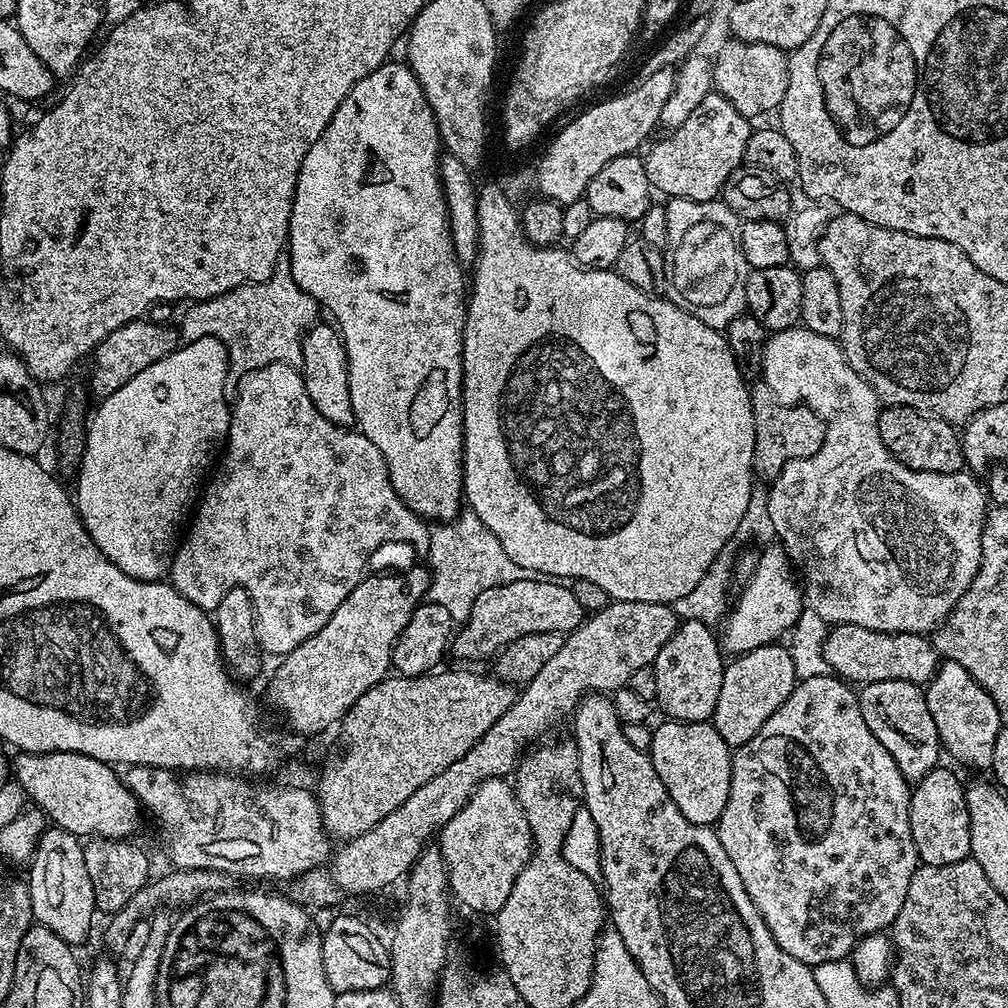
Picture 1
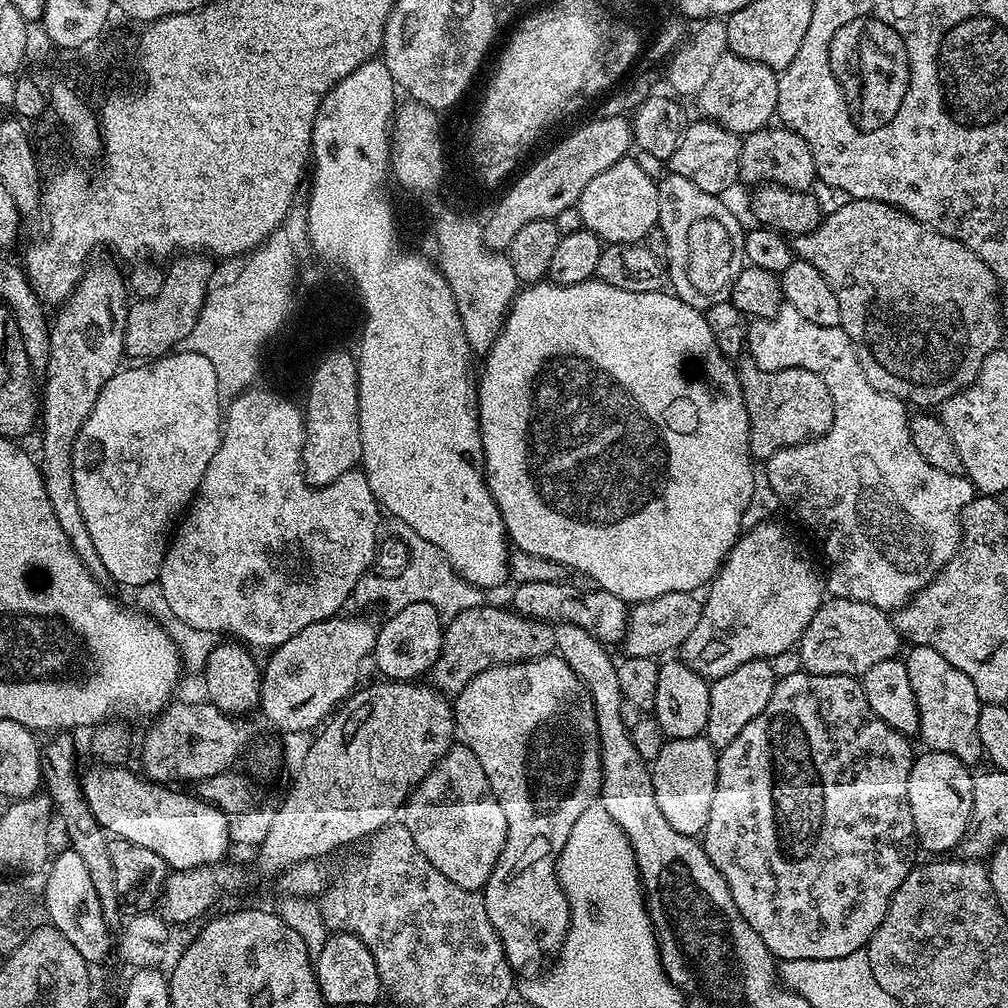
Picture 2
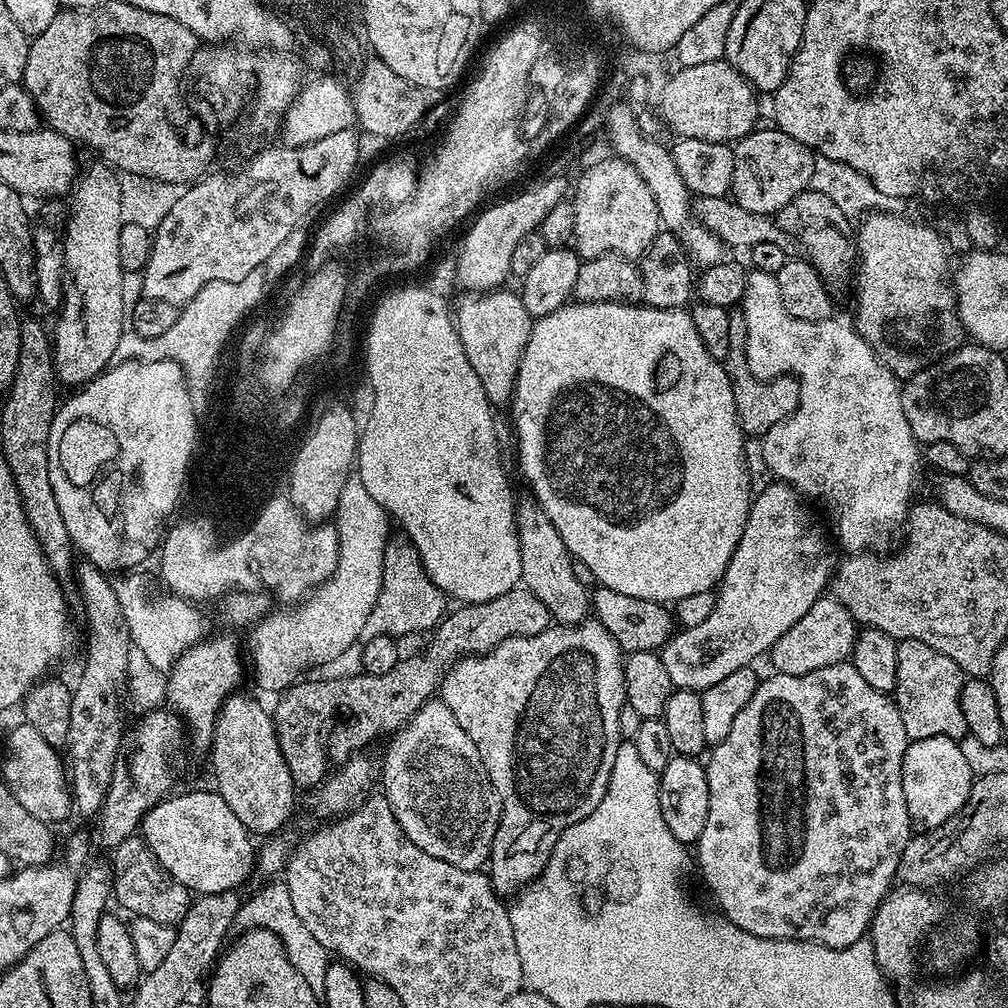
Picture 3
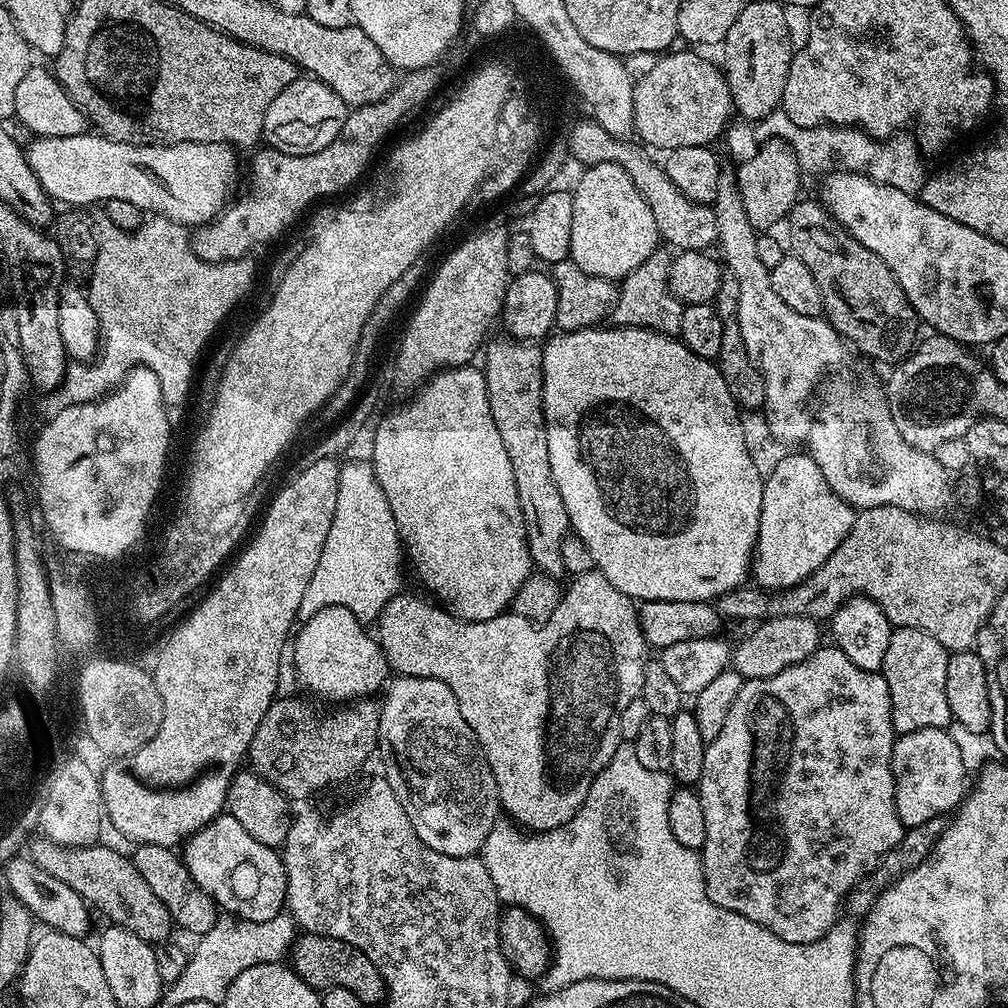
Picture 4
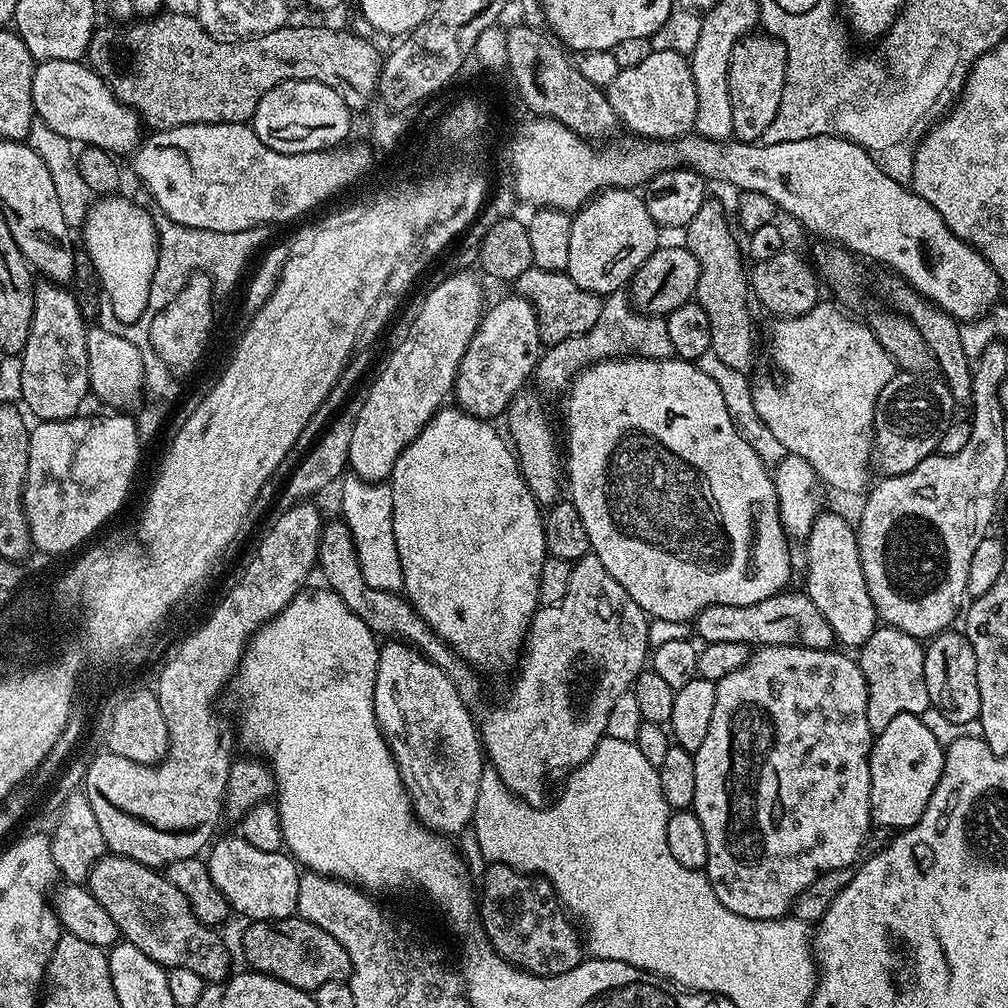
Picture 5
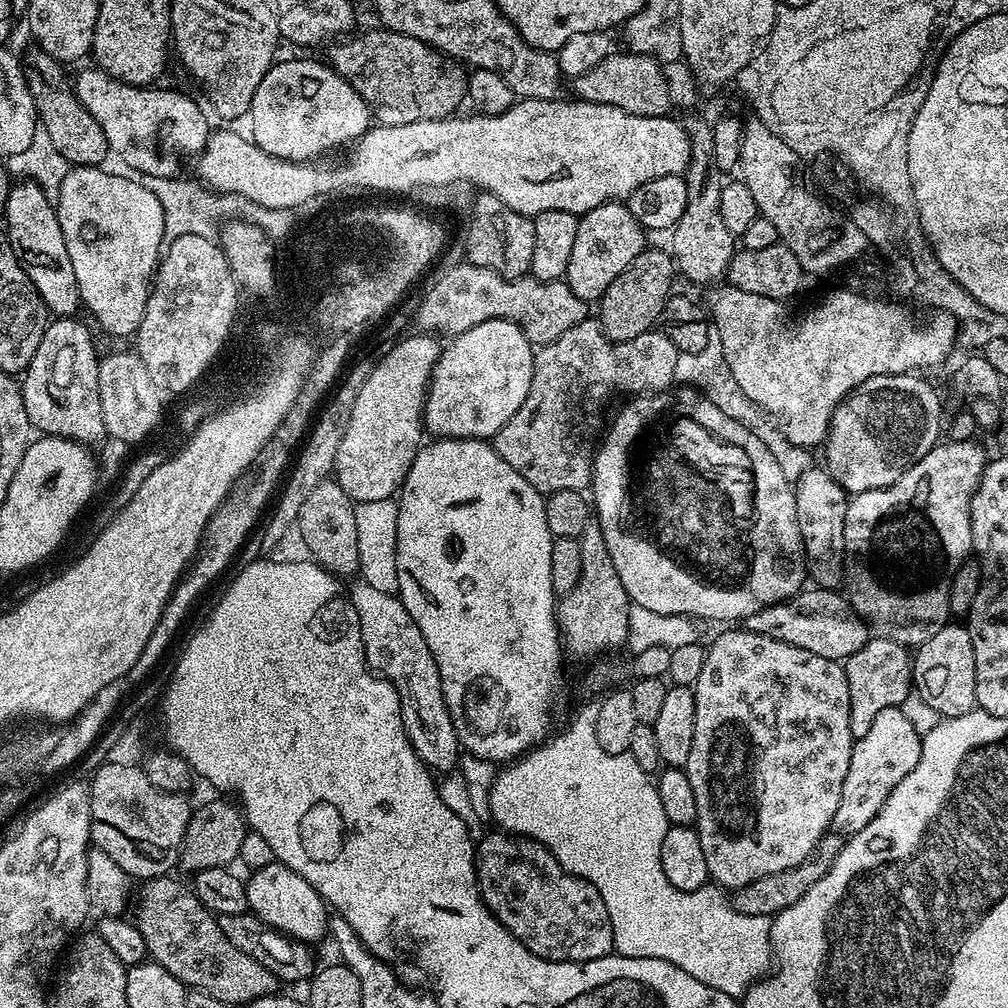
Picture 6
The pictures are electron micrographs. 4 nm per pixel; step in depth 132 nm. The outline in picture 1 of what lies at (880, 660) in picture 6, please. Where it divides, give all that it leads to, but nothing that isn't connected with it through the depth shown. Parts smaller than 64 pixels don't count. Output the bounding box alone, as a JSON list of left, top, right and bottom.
[924,660,1002,769]

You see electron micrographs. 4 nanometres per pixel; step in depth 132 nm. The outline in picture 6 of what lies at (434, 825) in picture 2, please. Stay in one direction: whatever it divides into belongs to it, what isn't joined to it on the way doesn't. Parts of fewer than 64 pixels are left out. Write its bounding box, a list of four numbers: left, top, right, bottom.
[350,578,462,770]

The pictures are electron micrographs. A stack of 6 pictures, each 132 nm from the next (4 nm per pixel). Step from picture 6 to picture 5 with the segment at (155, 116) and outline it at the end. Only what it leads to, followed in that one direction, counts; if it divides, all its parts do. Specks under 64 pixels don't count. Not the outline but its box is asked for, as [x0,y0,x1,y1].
[32,60,142,157]

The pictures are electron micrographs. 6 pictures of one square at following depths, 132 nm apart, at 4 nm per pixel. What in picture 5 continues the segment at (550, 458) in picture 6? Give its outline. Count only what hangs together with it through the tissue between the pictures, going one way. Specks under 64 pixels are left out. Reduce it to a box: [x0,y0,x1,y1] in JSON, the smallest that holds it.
[534,290,674,393]

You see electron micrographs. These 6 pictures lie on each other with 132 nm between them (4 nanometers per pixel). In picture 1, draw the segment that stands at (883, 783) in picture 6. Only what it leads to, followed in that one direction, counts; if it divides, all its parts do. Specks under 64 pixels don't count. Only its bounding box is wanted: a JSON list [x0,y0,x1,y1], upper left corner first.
[910,766,971,866]

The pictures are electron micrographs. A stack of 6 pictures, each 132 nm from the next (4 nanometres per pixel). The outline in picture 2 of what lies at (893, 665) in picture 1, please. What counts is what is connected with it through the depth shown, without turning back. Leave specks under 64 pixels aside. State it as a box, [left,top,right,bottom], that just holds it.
[798,598,902,677]

